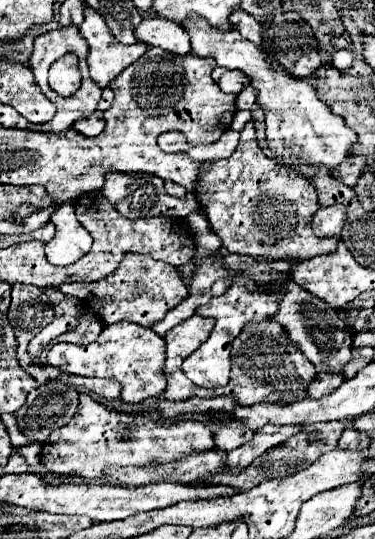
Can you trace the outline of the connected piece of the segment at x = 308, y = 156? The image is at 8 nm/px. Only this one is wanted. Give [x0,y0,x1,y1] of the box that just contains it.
[182,16,356,170]

